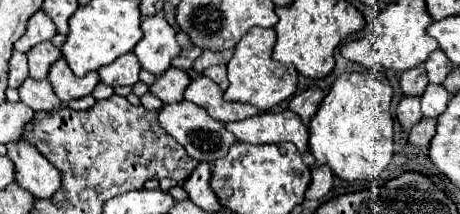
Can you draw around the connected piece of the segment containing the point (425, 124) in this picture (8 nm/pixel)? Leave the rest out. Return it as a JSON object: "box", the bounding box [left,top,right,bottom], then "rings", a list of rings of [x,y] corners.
{"box":[408,118,436,146],"rings":[[[422,118],[412,130],[408,140],[416,146],[428,146],[430,140],[434,138],[434,128],[436,128],[436,120],[434,118]]]}

